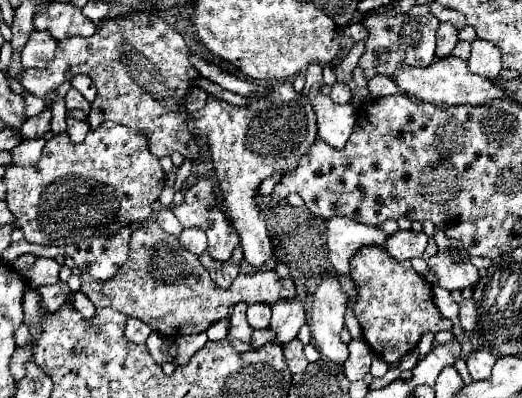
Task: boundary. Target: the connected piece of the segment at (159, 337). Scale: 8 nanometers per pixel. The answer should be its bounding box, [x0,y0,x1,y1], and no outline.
[147,332,165,364]

